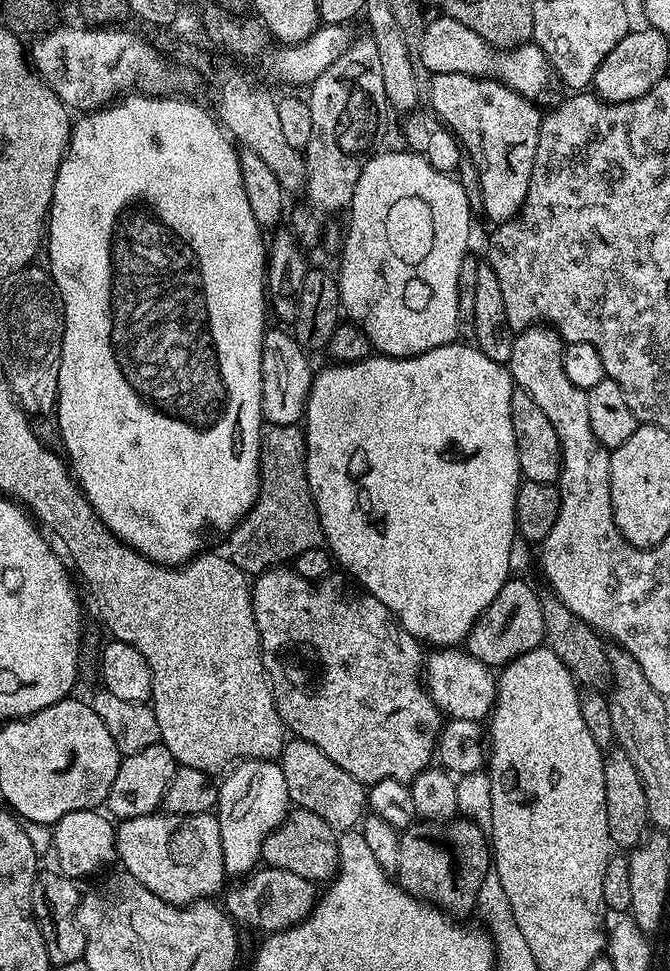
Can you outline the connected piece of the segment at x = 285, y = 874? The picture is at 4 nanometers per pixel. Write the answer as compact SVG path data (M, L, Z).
M260 866L237 879L236 884L227 889L222 896L222 907L237 925L257 928L260 934L282 932L293 928L312 913L318 899L318 888L313 881L290 874L290 870L278 870L271 866Z

